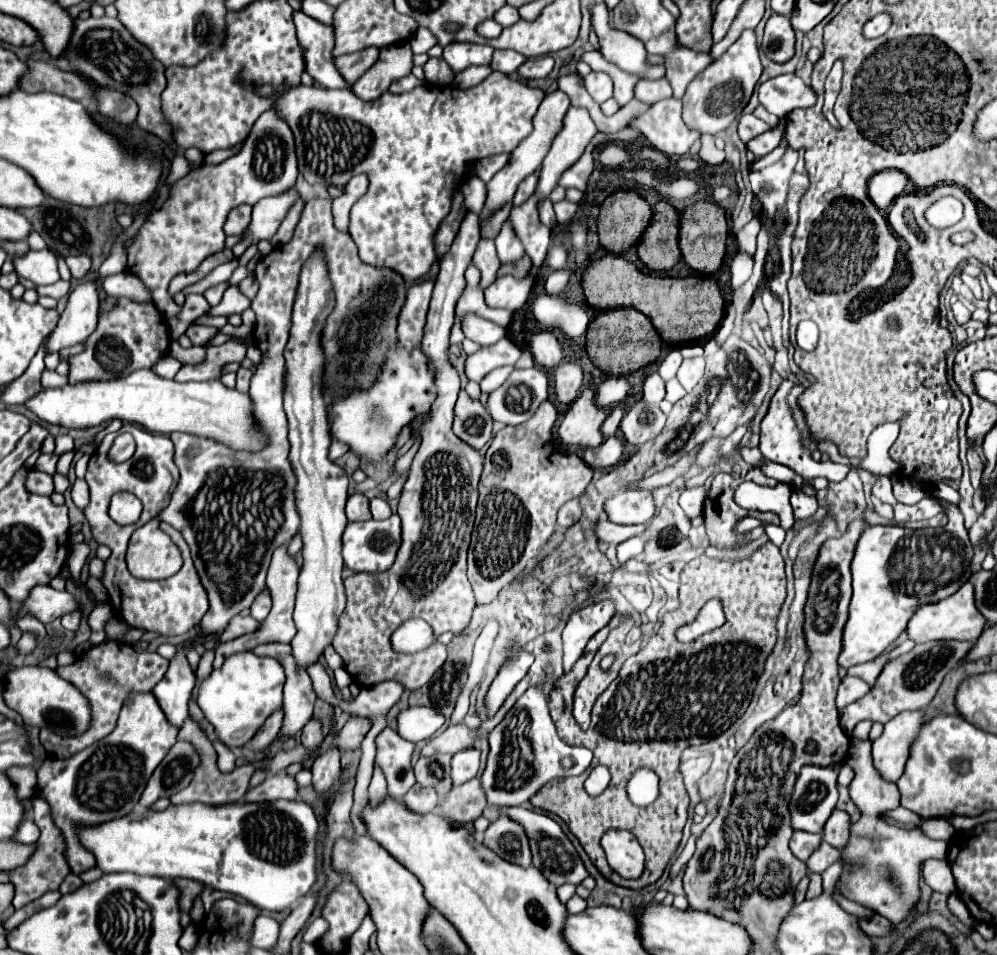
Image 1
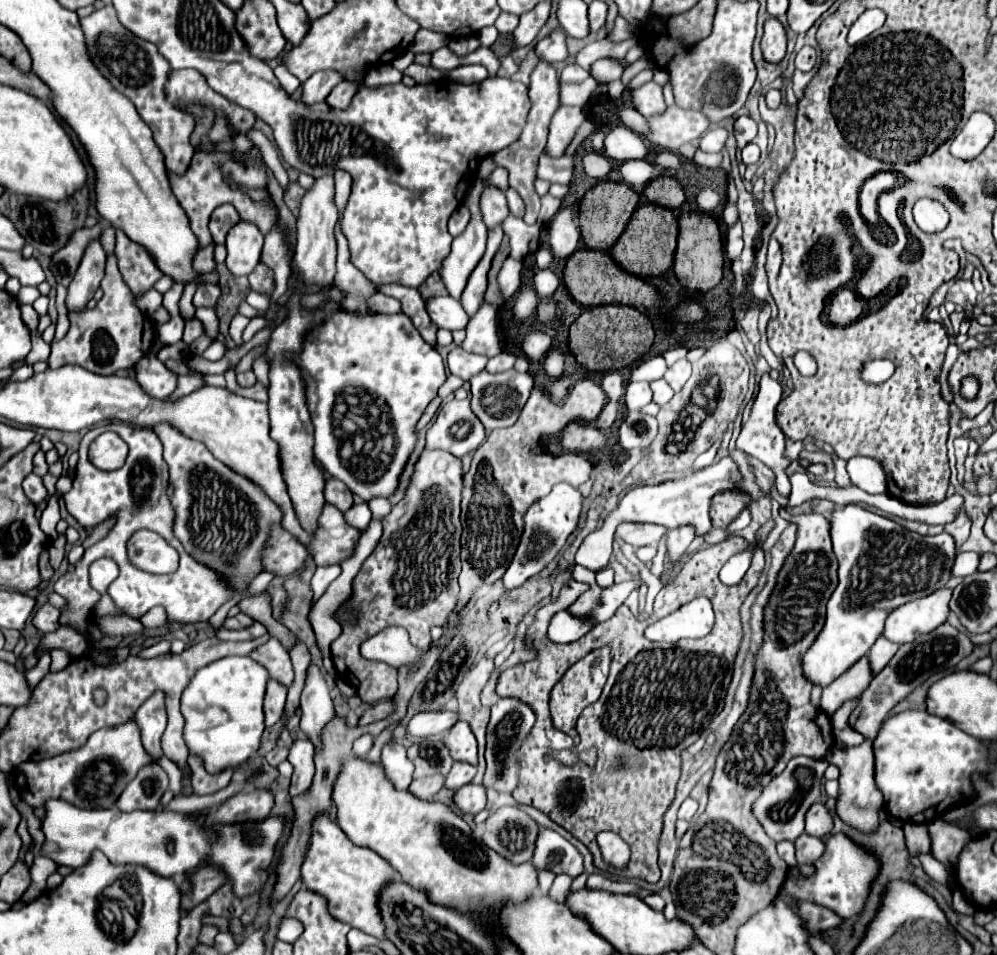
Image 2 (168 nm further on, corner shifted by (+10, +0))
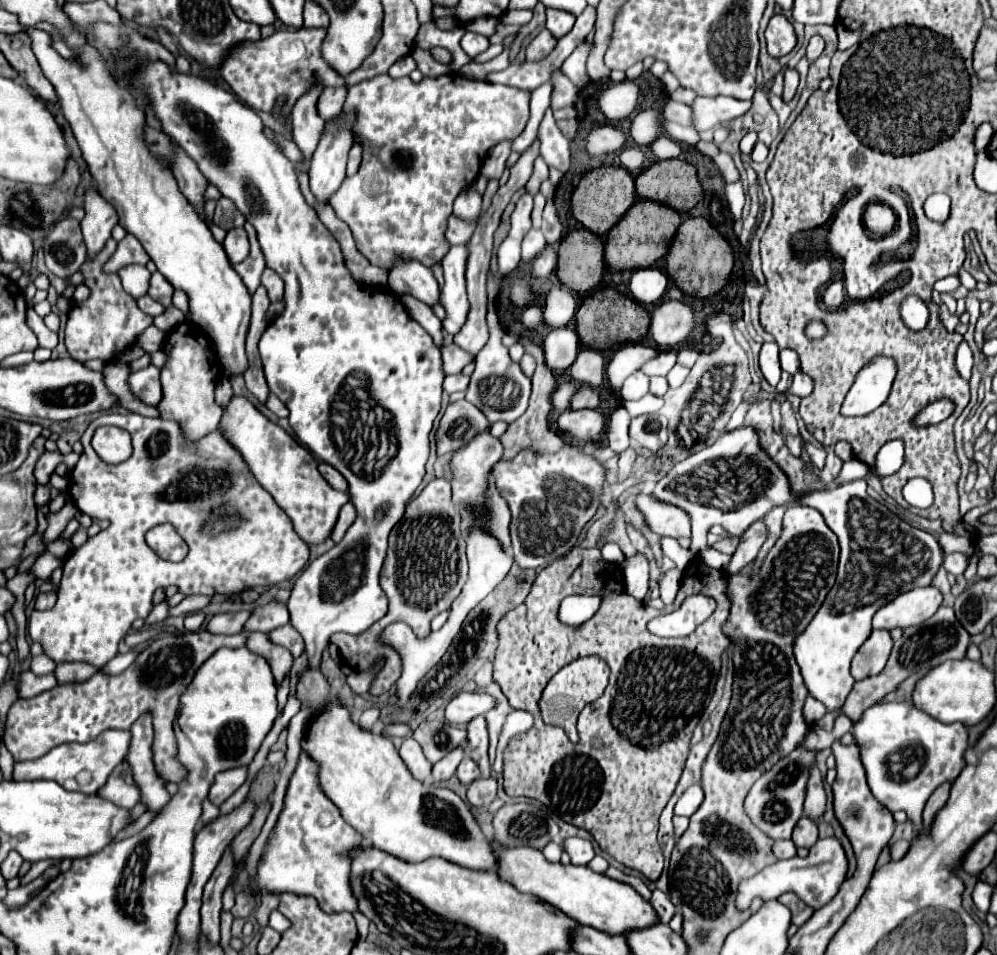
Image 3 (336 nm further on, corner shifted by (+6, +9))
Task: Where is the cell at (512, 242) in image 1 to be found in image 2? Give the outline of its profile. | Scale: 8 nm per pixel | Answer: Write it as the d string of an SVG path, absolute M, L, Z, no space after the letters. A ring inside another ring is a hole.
M485 186L481 192L479 210L483 214L483 222L487 228L499 226L503 222L503 218L509 214L505 192L495 188L495 186Z

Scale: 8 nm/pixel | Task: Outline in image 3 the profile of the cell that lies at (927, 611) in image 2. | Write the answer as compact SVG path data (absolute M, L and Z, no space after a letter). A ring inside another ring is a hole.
M919 587L915 591L907 591L899 595L897 599L889 601L885 607L881 607L873 617L873 629L905 629L917 623L923 623L925 619L931 619L935 611L941 607L943 595L935 587Z

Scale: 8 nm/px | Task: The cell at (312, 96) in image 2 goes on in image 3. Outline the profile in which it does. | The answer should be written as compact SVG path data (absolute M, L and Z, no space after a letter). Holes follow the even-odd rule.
M313 83L313 87L309 89L309 95L301 95L301 99L297 99L297 103L293 105L293 115L291 115L293 141L303 151L307 163L313 151L317 149L319 135L325 125L323 119L317 115L317 99L323 89L325 87L321 87L321 83Z

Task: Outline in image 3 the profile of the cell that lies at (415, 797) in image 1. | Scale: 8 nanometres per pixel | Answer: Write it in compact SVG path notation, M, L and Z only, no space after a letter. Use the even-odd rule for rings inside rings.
M459 747L459 749L451 751L447 757L443 757L441 761L437 761L433 765L433 771L431 771L431 781L447 781L447 779L451 779L455 775L455 769L461 763L463 757L465 757L463 747Z

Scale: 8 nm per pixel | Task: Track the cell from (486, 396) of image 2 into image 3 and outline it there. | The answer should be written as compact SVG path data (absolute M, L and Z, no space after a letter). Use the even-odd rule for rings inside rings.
M491 272L488 275L487 282L487 324L489 329L489 341L487 345L479 351L477 359L475 359L475 371L471 375L471 383L467 387L467 401L473 403L477 409L481 409L485 413L485 417L489 419L489 423L497 423L497 421L505 421L505 423L513 423L517 417L521 417L527 409L529 403L529 393L531 393L531 379L521 371L519 363L509 359L507 347L502 343L502 337L505 332L502 329L496 307L497 286Z

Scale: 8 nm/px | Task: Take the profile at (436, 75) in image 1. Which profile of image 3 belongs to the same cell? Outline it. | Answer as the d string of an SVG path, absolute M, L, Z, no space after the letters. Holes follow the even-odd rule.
M405 55L405 57L401 57L399 61L395 61L395 63L391 65L389 75L391 75L391 77L405 77L405 75L409 75L415 67L417 67L417 65L415 65L413 57L411 57L411 55Z

